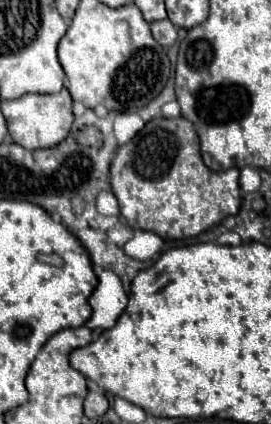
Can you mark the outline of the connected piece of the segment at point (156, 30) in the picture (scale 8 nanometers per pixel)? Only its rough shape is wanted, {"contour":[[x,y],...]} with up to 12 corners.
{"contour":[[169,20],[151,24],[153,38],[171,48],[177,40],[177,28]]}

